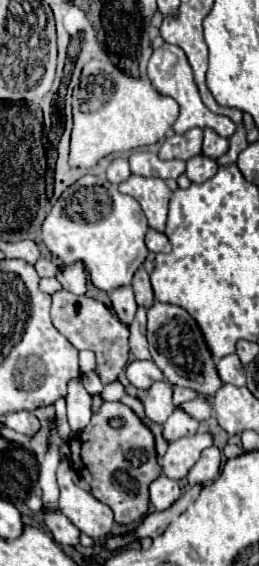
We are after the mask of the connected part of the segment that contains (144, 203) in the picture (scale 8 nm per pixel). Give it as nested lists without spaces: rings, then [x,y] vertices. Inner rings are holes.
[[[131,176],[127,182],[119,184],[119,192],[133,196],[153,230],[163,232],[167,222],[167,204],[171,198],[171,190],[161,178],[143,178],[143,176]]]

